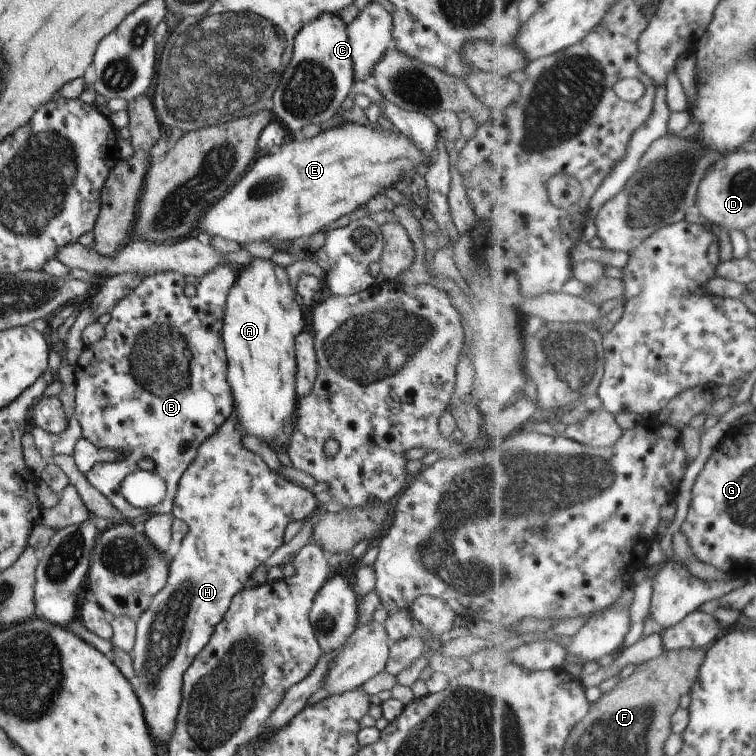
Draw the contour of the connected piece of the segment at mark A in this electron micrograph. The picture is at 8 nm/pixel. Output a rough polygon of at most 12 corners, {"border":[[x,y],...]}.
{"border":[[253,258],[221,341],[234,426],[293,422],[303,316],[284,268]]}

